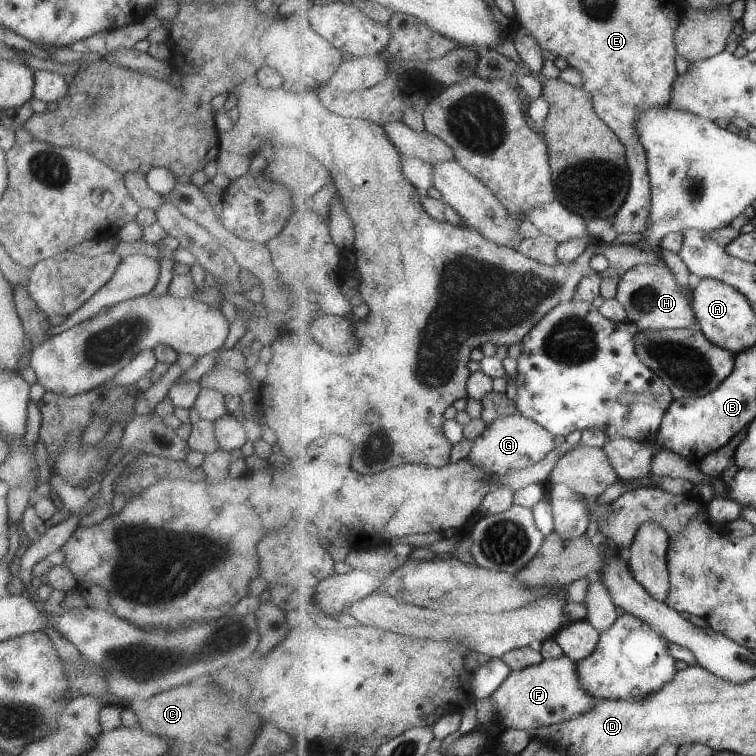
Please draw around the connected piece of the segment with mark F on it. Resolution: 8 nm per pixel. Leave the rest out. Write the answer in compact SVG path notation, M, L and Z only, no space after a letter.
M564 654L562 657L545 659L527 668L513 671L489 697L498 707L500 730L517 728L534 734L536 728L564 723L592 711L599 700L584 686L577 669L578 662Z

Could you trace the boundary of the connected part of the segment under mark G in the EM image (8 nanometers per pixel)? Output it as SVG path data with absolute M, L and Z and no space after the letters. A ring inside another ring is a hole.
M517 412L497 418L473 443L467 460L497 475L505 475L509 471L526 469L543 460L555 448L555 435L541 423Z

